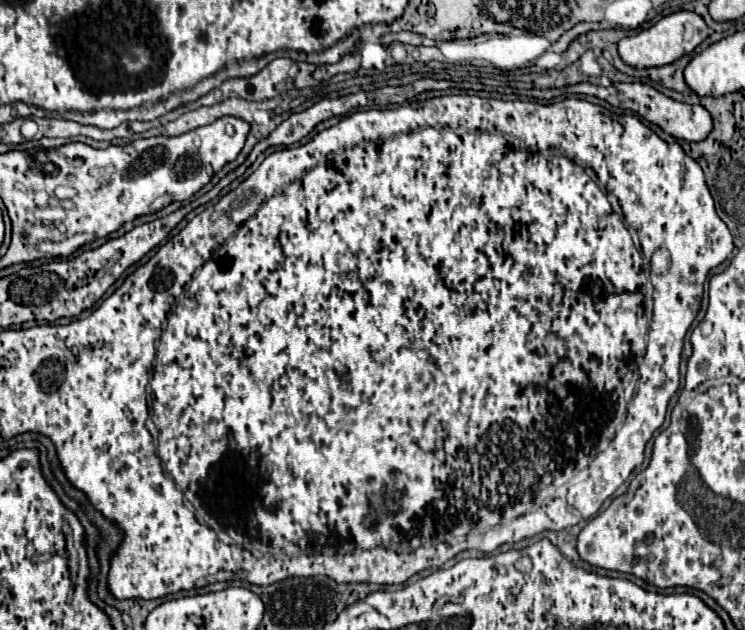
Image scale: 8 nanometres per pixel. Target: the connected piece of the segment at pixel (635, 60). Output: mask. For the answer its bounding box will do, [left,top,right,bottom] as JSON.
[618,10,710,70]

